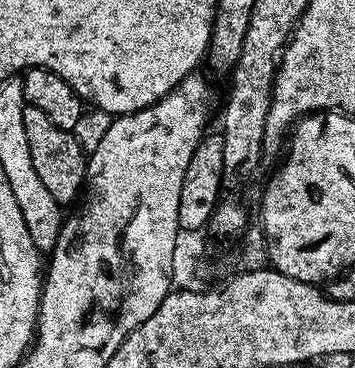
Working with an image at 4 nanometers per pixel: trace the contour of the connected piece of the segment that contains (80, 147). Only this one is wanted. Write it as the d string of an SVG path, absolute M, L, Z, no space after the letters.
M26 104L22 113L24 114L24 142L28 146L28 158L32 158L32 170L36 174L36 179L40 181L40 186L44 186L44 194L48 194L52 202L56 202L59 206L67 206L66 204L72 203L77 198L78 191L81 188L83 191L87 183L90 175L91 149L74 128L65 128L52 122L52 118L48 118L48 114L40 110L40 106Z

